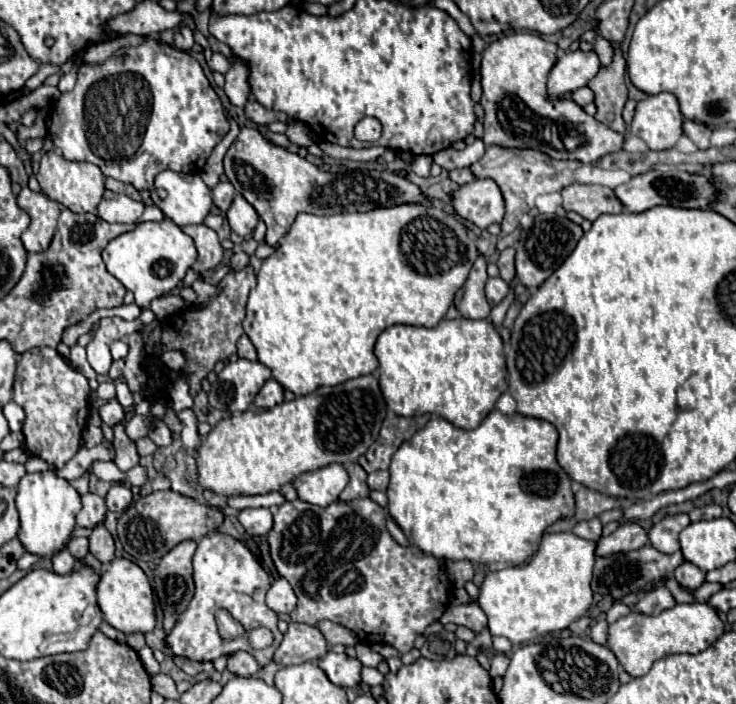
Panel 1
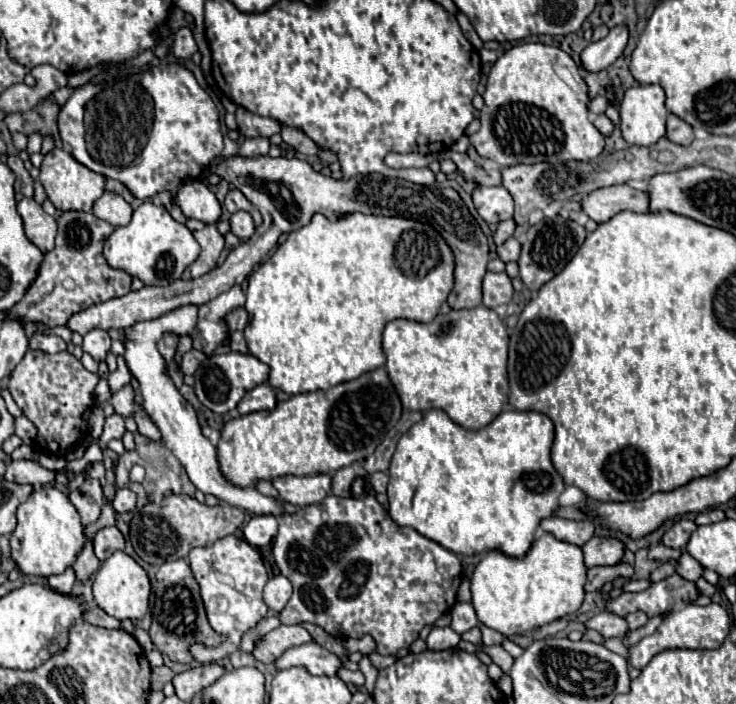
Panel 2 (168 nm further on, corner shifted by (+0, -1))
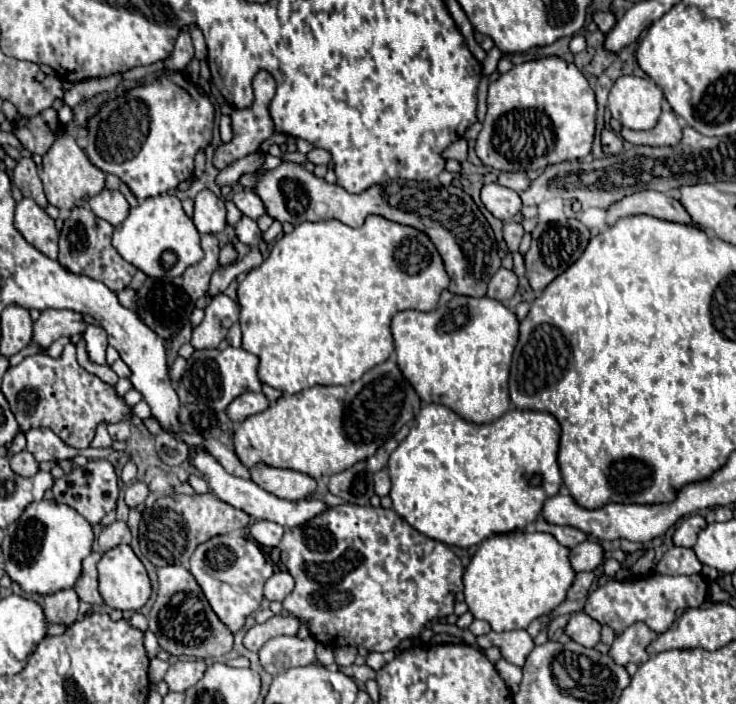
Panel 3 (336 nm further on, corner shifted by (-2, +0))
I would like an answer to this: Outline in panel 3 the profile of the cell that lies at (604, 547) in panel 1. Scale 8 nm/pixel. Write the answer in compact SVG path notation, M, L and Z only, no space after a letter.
M586 540L580 546L572 548L570 560L576 572L586 572L586 570L596 570L604 562L604 548L598 542Z

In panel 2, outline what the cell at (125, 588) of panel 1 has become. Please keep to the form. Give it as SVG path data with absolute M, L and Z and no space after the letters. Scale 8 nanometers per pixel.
M116 551L110 555L98 569L94 577L94 601L102 607L108 615L122 619L140 619L148 611L150 599L150 579L146 571L124 551Z

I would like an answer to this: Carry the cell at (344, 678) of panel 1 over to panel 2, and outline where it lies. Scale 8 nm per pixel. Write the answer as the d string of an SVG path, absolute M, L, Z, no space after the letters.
M304 643L298 647L286 649L276 661L276 669L288 669L288 667L304 667L312 675L336 675L342 667L342 661L338 655L326 651L318 643Z

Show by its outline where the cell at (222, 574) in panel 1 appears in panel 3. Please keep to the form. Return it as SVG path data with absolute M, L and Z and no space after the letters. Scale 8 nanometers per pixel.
M224 534L214 536L196 548L190 558L190 572L200 584L214 614L228 626L232 634L236 634L244 628L246 618L260 610L260 602L264 600L262 588L266 580L274 574L274 568L254 540Z

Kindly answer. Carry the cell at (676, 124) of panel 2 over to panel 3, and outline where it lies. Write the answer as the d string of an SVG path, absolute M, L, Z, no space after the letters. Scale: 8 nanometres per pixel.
M662 112L658 124L646 132L634 132L628 128L620 130L622 138L632 144L648 144L648 146L676 146L682 138L682 126L672 112Z

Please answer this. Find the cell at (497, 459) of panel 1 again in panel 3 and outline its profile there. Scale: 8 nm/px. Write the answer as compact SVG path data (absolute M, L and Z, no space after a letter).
M428 404L414 418L408 436L390 454L392 508L424 536L458 548L478 546L492 534L520 532L534 524L544 502L556 496L562 486L562 474L556 462L558 440L560 426L548 412L508 410L496 422L474 424L462 420L448 406Z

